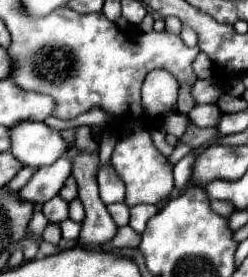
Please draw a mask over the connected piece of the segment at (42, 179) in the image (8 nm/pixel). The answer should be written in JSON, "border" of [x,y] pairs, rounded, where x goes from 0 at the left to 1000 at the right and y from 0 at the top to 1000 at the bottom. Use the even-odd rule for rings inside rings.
{"border":[[[238,570],[222,592],[157,606],[125,650],[77,686],[77,715],[109,729],[190,729],[198,715],[230,708],[246,671],[286,628],[286,585],[270,570]]]}

